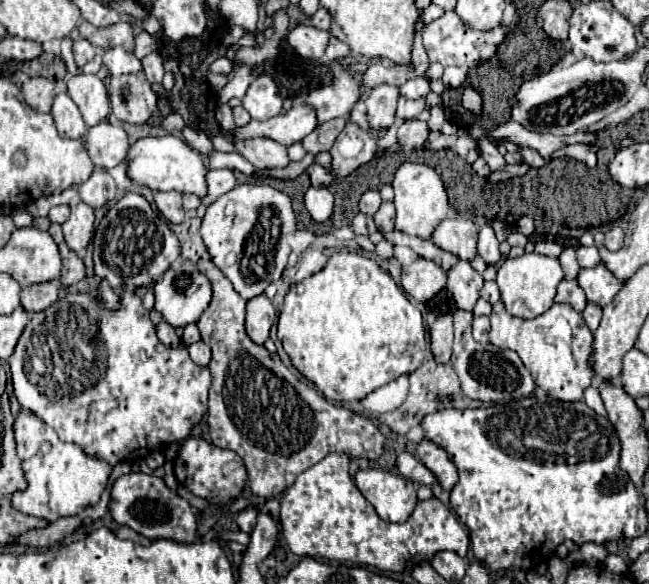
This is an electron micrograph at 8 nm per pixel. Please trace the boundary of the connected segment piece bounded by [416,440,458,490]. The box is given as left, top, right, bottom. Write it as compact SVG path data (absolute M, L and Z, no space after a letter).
M422 440L418 444L416 452L418 452L420 462L428 470L432 470L432 474L436 476L436 480L440 482L440 486L444 490L452 490L452 486L458 480L458 472L456 472L456 466L454 466L450 454L442 446L438 446L438 444L430 442L430 440Z

